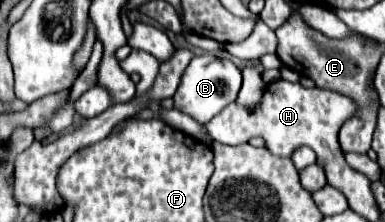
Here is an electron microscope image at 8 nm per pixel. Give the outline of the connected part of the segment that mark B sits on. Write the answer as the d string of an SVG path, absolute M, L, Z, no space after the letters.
M195 55L181 75L179 87L173 95L175 109L191 115L199 123L209 123L217 113L221 113L229 103L237 99L241 89L241 69L237 69L229 59L219 59L215 55Z

